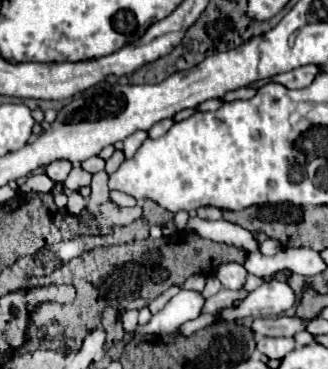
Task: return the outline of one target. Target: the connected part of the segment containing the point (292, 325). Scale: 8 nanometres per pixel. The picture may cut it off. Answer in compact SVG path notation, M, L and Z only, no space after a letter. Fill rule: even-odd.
M278 316L278 318L256 318L252 322L252 330L264 336L294 336L304 330L308 320L298 316Z

